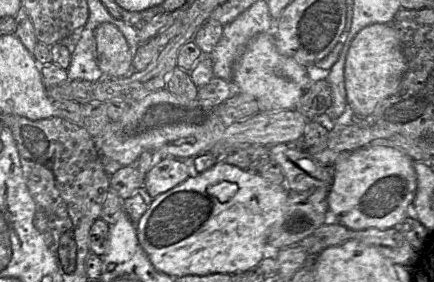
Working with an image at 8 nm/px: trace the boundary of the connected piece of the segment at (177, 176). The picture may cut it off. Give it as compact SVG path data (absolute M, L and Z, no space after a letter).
M165 158L151 167L144 187L152 198L175 188L190 177L189 167L181 159Z

